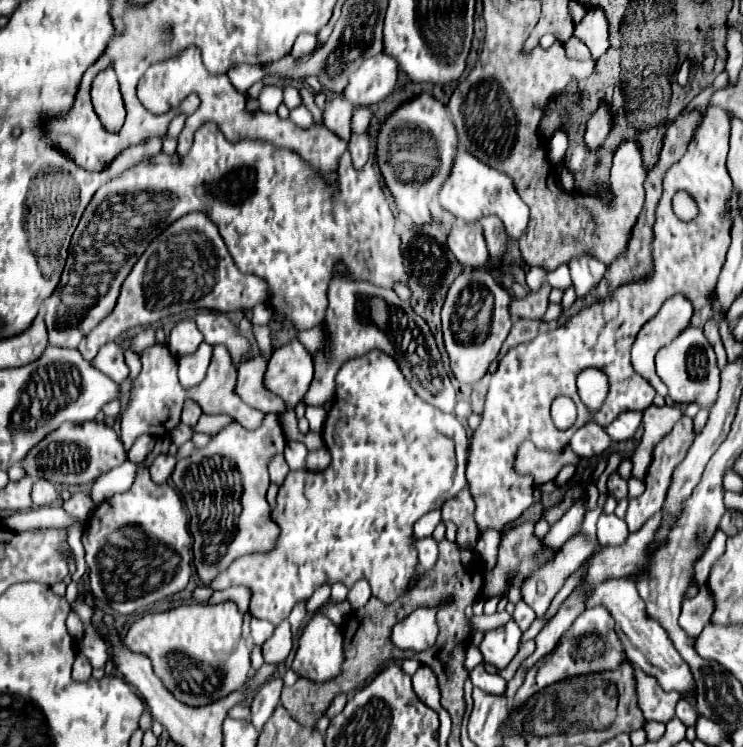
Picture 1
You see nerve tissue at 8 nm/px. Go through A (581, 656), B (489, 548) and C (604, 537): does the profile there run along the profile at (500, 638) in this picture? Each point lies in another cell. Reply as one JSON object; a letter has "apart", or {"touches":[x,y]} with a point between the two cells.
{"A":"apart","B":"apart","C":"apart"}

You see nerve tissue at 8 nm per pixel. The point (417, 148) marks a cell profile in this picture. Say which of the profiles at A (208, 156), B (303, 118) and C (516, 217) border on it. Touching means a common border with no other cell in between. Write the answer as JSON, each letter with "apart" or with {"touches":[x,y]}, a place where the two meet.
{"A":{"touches":[378,169]},"B":"apart","C":{"touches":[448,171]}}

